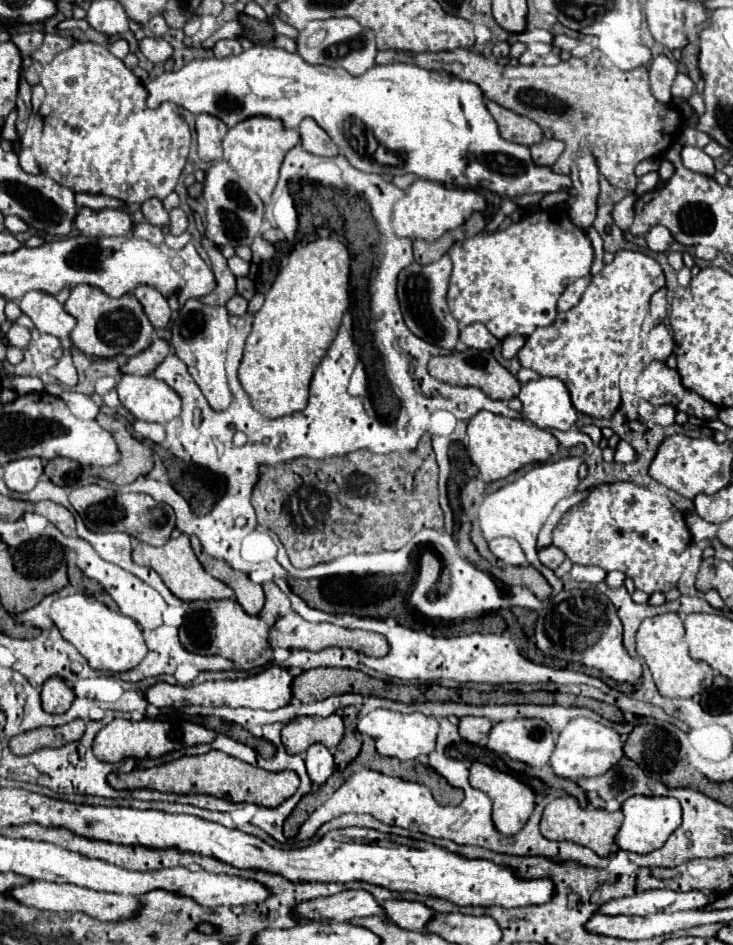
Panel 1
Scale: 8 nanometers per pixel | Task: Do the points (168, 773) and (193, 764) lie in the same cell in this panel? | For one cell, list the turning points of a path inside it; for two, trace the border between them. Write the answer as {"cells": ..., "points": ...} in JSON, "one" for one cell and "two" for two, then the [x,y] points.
{"cells":"one","points":[[180,765]]}

